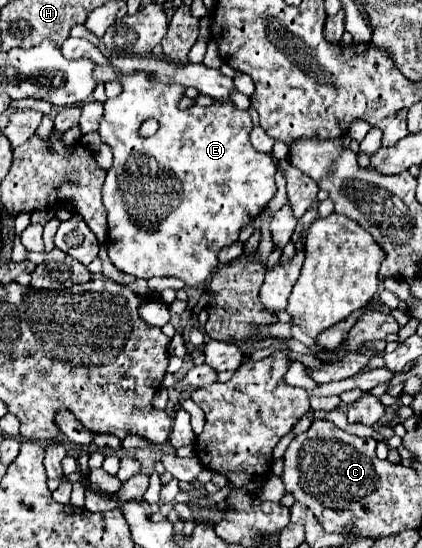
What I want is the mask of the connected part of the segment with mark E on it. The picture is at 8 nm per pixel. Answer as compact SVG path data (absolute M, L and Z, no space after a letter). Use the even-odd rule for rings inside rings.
M65 39L61 53L67 59L91 59L95 63L93 77L106 83L119 81L123 91L115 99L105 101L105 115L99 125L103 143L111 145L113 165L103 185L103 205L107 209L107 249L113 265L139 279L149 277L179 277L187 287L197 287L209 281L219 265L219 251L237 241L245 223L253 223L257 215L275 195L277 163L271 155L259 153L251 147L249 131L253 129L247 111L239 111L231 101L213 103L211 107L193 105L191 109L179 109L179 101L185 97L185 87L175 83L161 83L149 71L121 73L111 65L87 39ZM145 119L157 119L159 131L153 137L139 137L139 125Z

